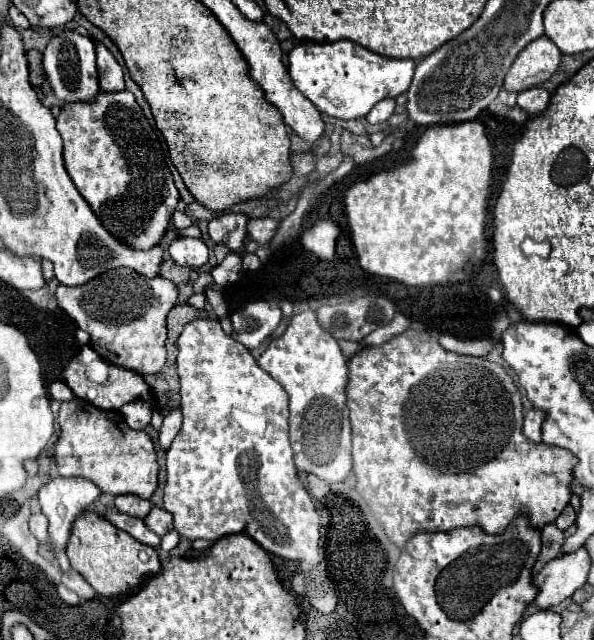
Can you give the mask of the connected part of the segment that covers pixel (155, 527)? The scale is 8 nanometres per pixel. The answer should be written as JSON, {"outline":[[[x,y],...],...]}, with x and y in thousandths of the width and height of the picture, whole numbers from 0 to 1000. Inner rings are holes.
{"outline":[[[264,791],[254,794],[254,800],[244,809],[244,819],[247,819],[247,825],[254,825],[268,838],[278,838],[281,831],[291,828],[288,803],[278,794],[264,794]]]}

